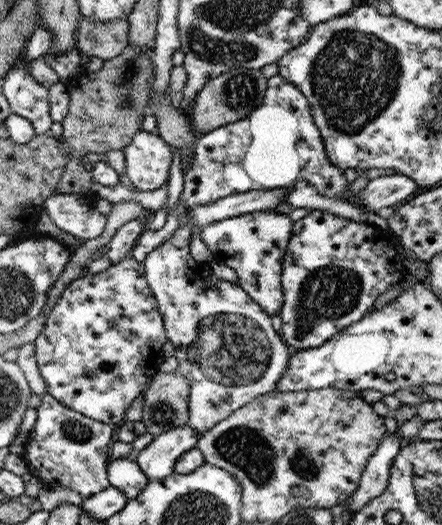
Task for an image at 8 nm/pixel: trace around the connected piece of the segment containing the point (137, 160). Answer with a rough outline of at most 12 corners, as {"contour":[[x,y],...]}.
{"contour":[[142,130],[123,150],[140,191],[167,185],[173,152]]}

